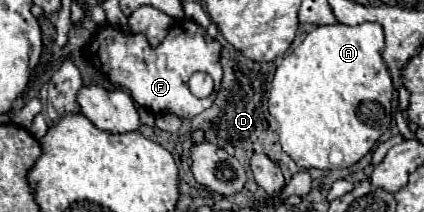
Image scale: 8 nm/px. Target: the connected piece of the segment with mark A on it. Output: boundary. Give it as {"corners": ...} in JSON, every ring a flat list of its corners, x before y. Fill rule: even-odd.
{"corners":[[362,22,358,26,334,24,316,26,304,42,282,58,276,68,270,90,270,114,280,124,282,150,300,168,338,170,356,164,364,158,378,138,386,132,392,118,392,76,382,60,384,34,376,22]]}

